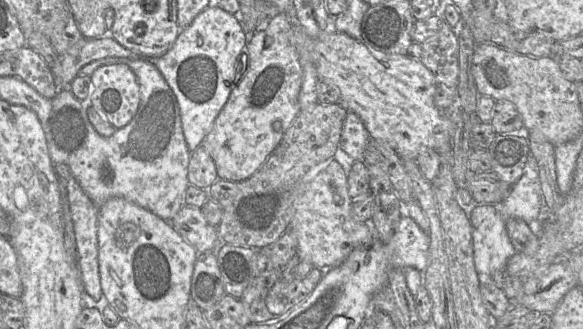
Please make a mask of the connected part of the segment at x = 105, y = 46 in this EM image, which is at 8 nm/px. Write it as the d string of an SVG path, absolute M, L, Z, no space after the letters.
M108 33L105 36L90 39L82 38L58 59L51 67L56 85L70 88L71 82L78 76L79 70L96 60L105 58L143 58L116 42Z

